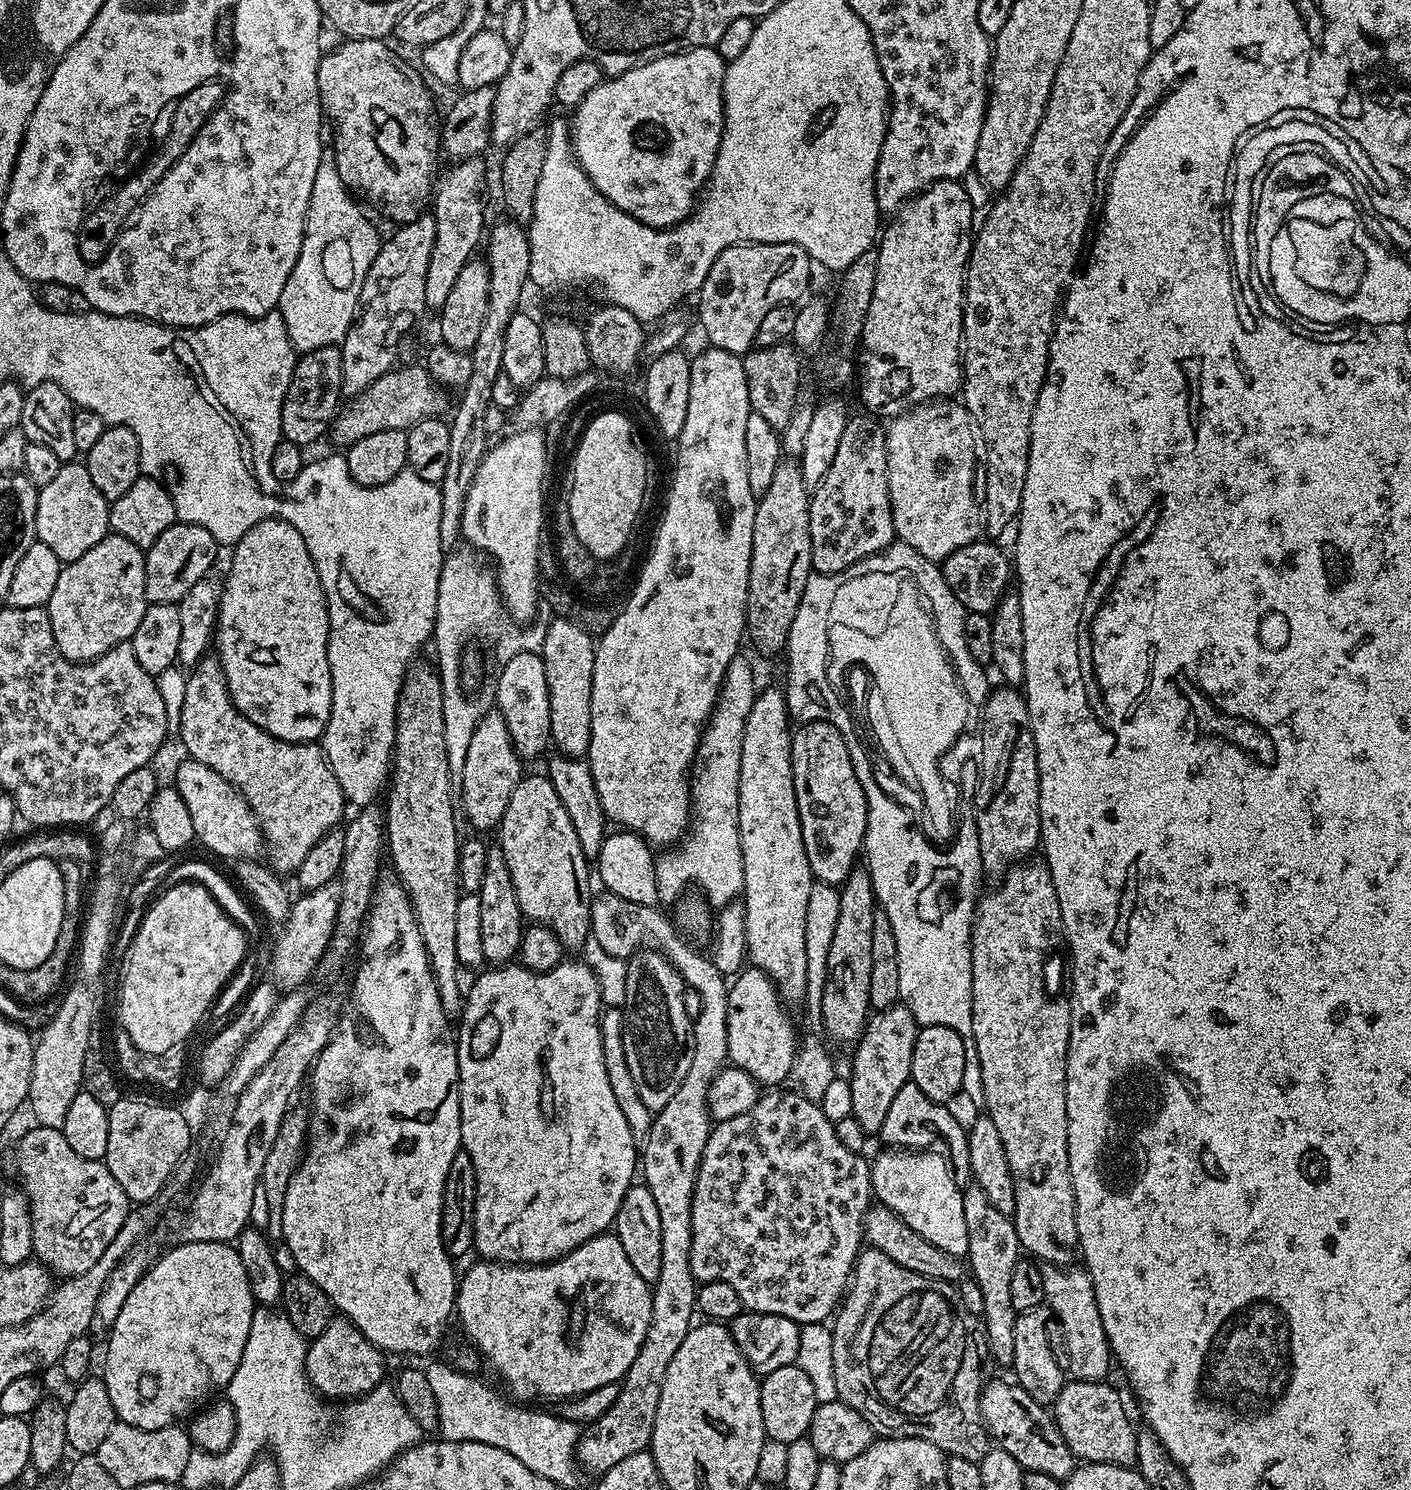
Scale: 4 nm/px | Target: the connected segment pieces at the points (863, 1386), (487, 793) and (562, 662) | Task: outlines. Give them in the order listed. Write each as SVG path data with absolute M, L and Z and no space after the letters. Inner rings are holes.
M868 1246L856 1257L856 1266L835 1320L831 1330L838 1397L858 1410L877 1433L917 1436L938 1446L948 1456L977 1462L988 1453L990 1437L980 1417L980 1392L986 1383L982 1351L986 1337L981 1321L966 1310L955 1283L922 1278L922 1274L898 1266L894 1258L886 1258L882 1250Z
M485 711L479 717L474 734L471 735L462 782L458 787L458 804L462 809L463 819L465 816L476 828L495 829L502 814L506 814L506 806L510 806L510 794L514 794L517 780L521 779L520 764L522 765L522 757L517 754L510 738L506 718L502 718L498 711Z
M553 618L540 650L546 666L546 686L550 698L551 743L565 756L587 757L592 717L592 683L594 682L594 636L589 629L567 618Z

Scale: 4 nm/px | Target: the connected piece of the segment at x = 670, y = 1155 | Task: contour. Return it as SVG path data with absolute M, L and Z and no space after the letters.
M603 890L597 891L593 895L590 906L590 932L598 940L602 949L606 950L606 954L631 958L641 950L660 952L676 967L685 985L698 994L700 1009L692 1021L690 1070L686 1070L686 1078L682 1082L682 1086L678 1086L674 1098L670 1098L670 1102L666 1102L662 1111L653 1115L650 1130L642 1140L642 1182L650 1190L650 1194L654 1194L654 1203L658 1205L658 1218L662 1222L662 1274L658 1274L656 1283L651 1285L650 1326L646 1330L642 1350L638 1350L638 1358L634 1358L630 1370L624 1375L614 1406L610 1406L610 1410L606 1410L606 1414L602 1414L602 1418L595 1420L576 1444L575 1462L585 1473L588 1471L603 1474L606 1470L610 1470L610 1466L618 1466L618 1462L622 1462L622 1458L630 1458L630 1454L638 1454L651 1445L654 1414L658 1414L658 1398L662 1394L662 1378L666 1378L666 1366L670 1366L670 1358L674 1358L678 1346L682 1346L682 1338L686 1338L686 1334L694 1326L692 1316L697 1315L696 1290L698 1281L690 1270L690 1242L692 1241L690 1214L692 1213L692 1199L694 1198L698 1166L702 1162L702 1150L706 1150L708 1136L714 1127L712 1114L708 1110L708 1091L716 1075L729 1063L726 1014L728 1013L730 984L726 976L718 970L714 960L705 953L704 957L702 953L695 952L683 940L685 937L678 931L677 925L671 919L668 921L658 909L660 908L656 906L644 908L641 904L626 902L626 898L618 898L618 894Z

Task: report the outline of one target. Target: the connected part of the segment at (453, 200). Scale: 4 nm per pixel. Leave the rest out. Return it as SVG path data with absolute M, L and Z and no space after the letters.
M473 158L453 163L452 169L444 177L441 175L435 185L434 203L430 208L430 215L436 220L434 254L430 258L430 267L426 269L426 298L424 299L425 305L429 309L438 310L443 306L458 274L462 274L462 266L466 266L468 261L477 255L476 247L479 244L481 247L482 237L486 232L486 224L484 228L484 200L480 197L484 192L484 164L482 161L483 159Z

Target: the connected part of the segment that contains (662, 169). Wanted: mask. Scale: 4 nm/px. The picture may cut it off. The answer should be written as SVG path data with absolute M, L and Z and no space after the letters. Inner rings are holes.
M715 47L710 48L690 48L682 52L675 52L669 56L663 56L657 60L651 60L646 62L642 66L637 68L631 68L621 74L621 76L614 76L611 78L601 79L598 86L594 86L594 90L590 90L590 94L586 94L586 98L582 98L582 102L577 106L576 109L571 113L570 116L570 139L572 141L572 154L576 157L576 163L579 164L580 169L586 173L590 178L592 185L597 188L599 192L605 196L614 206L618 206L618 210L622 210L626 214L630 214L638 222L642 222L646 226L651 228L672 228L676 224L681 224L683 220L688 219L692 214L692 209L696 207L698 203L698 197L701 195L702 189L705 184L708 183L708 176L712 172L712 167L716 161L716 155L718 154L718 146L722 142L722 130L724 129L724 69L726 62L716 52Z

